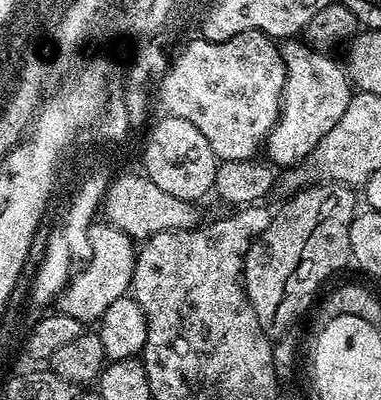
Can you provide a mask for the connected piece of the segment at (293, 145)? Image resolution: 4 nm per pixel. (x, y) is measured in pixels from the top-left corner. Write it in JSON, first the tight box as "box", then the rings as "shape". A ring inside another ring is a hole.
{"box":[263,40,351,168],"shape":[[[304,40],[282,41],[279,51],[285,65],[281,115],[271,128],[263,150],[266,155],[269,153],[268,161],[274,167],[288,168],[302,162],[319,144],[319,140],[323,140],[323,136],[339,124],[339,116],[343,116],[349,107],[351,79],[342,63],[340,66],[333,56],[313,49]]]}

